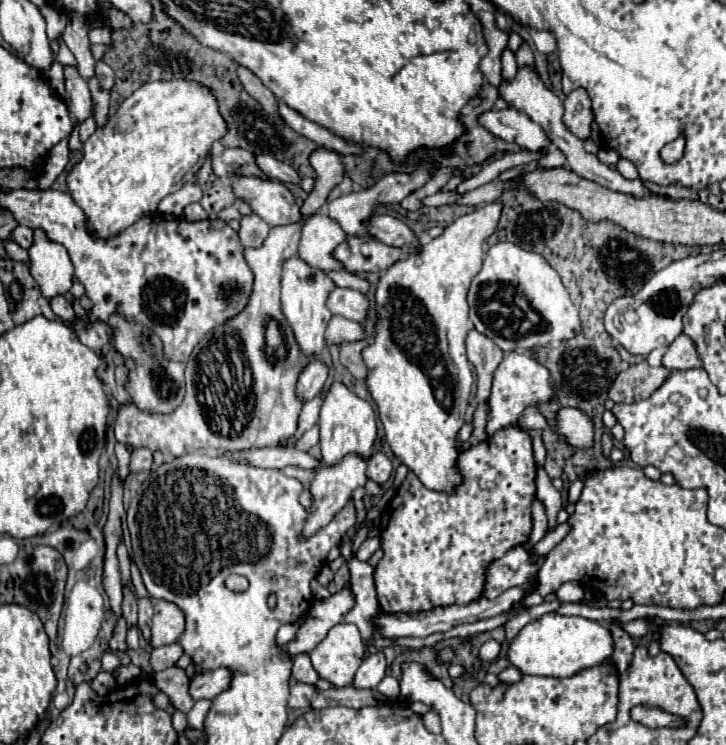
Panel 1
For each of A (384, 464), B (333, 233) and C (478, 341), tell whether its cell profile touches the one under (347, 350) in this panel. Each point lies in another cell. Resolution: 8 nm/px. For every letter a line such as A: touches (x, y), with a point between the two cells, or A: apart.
A: apart
B: apart
C: apart

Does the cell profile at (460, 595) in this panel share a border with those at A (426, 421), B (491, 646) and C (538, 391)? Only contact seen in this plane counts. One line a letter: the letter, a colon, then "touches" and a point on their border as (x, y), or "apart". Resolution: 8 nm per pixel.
A: touches (439, 490)
B: apart
C: touches (502, 428)

